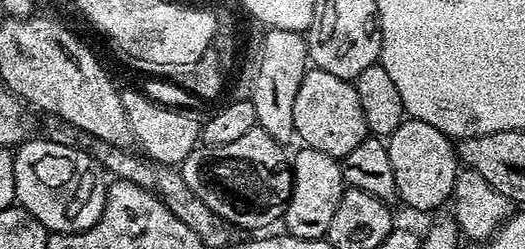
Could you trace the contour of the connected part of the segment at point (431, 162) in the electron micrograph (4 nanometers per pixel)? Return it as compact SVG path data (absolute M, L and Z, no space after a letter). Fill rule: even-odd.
M406 118L387 138L391 170L395 170L397 196L417 212L429 212L453 195L453 183L459 171L454 141L423 118Z

